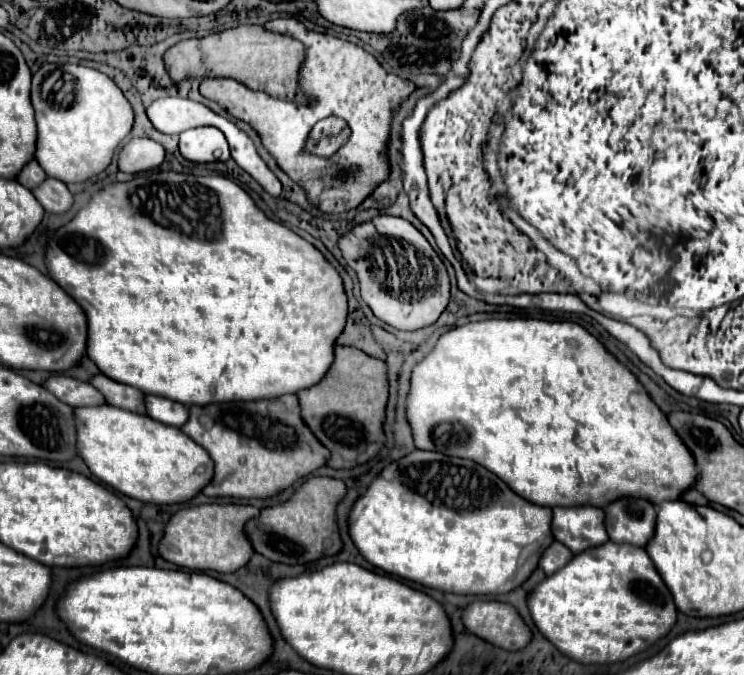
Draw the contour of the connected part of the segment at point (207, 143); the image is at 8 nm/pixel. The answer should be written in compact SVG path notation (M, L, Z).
M197 127L179 135L179 151L185 159L195 163L211 163L215 159L229 159L229 145L225 135L215 127Z

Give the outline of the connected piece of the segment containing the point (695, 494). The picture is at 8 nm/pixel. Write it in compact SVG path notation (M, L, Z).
M685 489L685 493L681 493L681 499L687 501L687 503L693 503L693 505L707 505L707 497L701 495L697 489Z

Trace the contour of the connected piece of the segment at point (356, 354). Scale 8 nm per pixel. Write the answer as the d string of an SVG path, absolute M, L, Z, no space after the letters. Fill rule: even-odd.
M337 345L333 365L325 373L325 377L317 385L299 391L297 399L299 399L301 417L305 419L305 425L313 431L319 443L331 451L331 459L327 461L329 467L335 469L355 467L359 463L365 463L369 457L377 455L377 451L381 449L381 445L377 443L383 441L381 423L385 417L385 403L387 403L387 375L385 375L385 363L381 359L369 357L355 347Z

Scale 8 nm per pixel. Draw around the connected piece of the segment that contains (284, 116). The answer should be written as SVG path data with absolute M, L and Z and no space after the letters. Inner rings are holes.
M293 17L269 21L265 23L265 29L289 35L305 45L305 59L299 71L299 91L305 97L305 103L273 99L271 95L253 91L229 77L203 79L201 95L217 101L235 119L247 121L259 133L265 149L275 157L279 167L307 191L309 199L321 211L345 213L355 209L375 189L375 185L389 177L389 163L383 149L389 137L391 115L415 85L385 71L377 59L361 47L331 35L307 31L305 25ZM325 117L339 117L351 129L347 143L327 159L305 151L313 125Z

